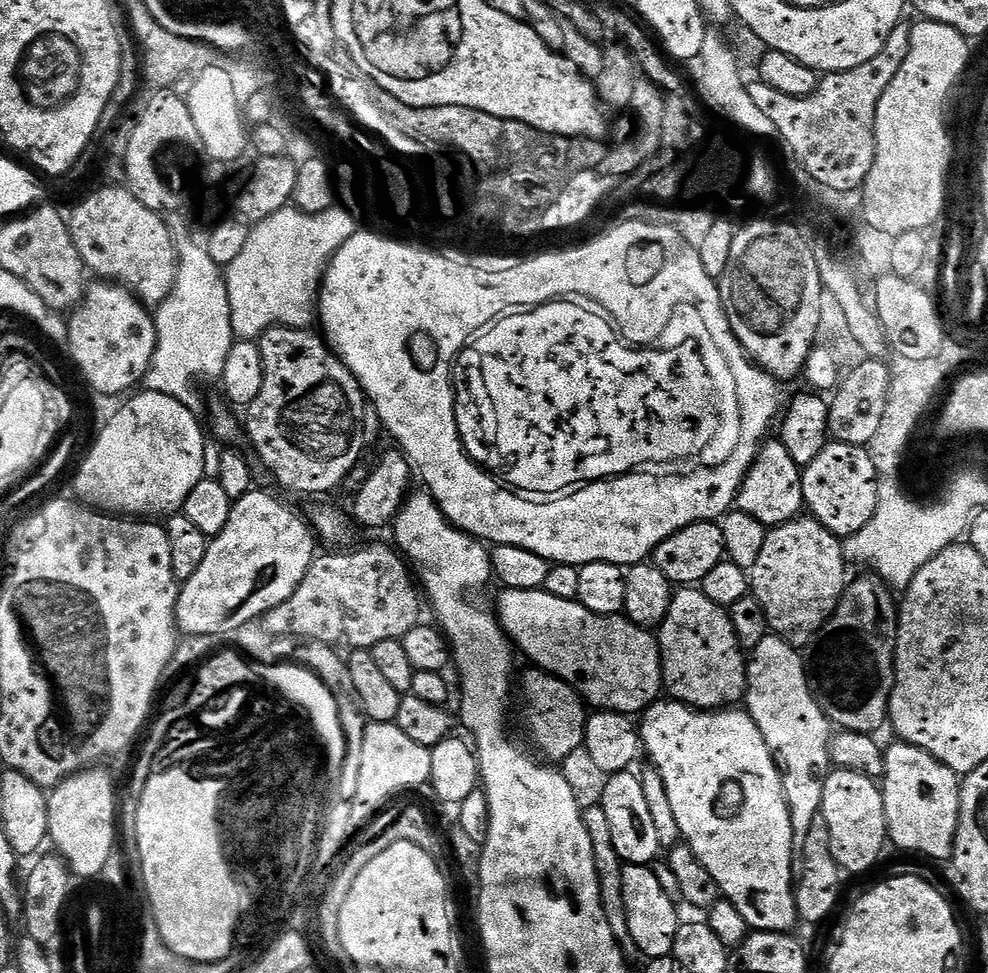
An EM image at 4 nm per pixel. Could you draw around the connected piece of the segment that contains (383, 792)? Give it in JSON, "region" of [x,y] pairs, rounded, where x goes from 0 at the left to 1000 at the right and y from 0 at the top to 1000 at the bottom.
{"region":[[[400,742],[396,744],[378,744],[370,746],[370,760],[366,763],[366,791],[362,795],[362,812],[355,822],[354,851],[366,850],[392,822],[400,820],[404,814],[413,814],[416,810],[425,810],[435,803],[435,779],[437,770],[423,767],[412,754],[403,750]]]}

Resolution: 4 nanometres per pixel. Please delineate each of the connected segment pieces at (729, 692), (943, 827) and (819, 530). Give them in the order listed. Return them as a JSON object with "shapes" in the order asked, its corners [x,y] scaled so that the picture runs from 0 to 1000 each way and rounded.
{"shapes":[[[[692,602],[681,612],[678,627],[666,646],[668,679],[672,686],[672,707],[675,714],[688,719],[697,728],[728,730],[748,725],[757,709],[757,682],[755,670],[745,655],[740,632],[727,624],[707,603]]],[[[914,763],[908,766],[907,773],[899,771],[895,775],[893,813],[899,862],[915,876],[932,876],[943,884],[959,885],[972,844],[973,799],[937,771]]],[[[811,528],[805,534],[777,543],[775,557],[771,557],[771,569],[767,569],[767,578],[763,578],[759,586],[759,608],[767,619],[771,619],[778,646],[784,653],[803,664],[818,664],[830,646],[838,640],[851,613],[854,612],[854,584],[856,585],[856,577],[851,552],[836,545],[836,541],[832,541],[832,536],[828,536],[825,530]]]]}

